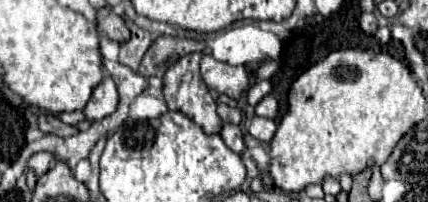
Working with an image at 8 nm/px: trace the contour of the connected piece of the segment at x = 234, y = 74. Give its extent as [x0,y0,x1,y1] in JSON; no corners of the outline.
[201,54,249,100]

